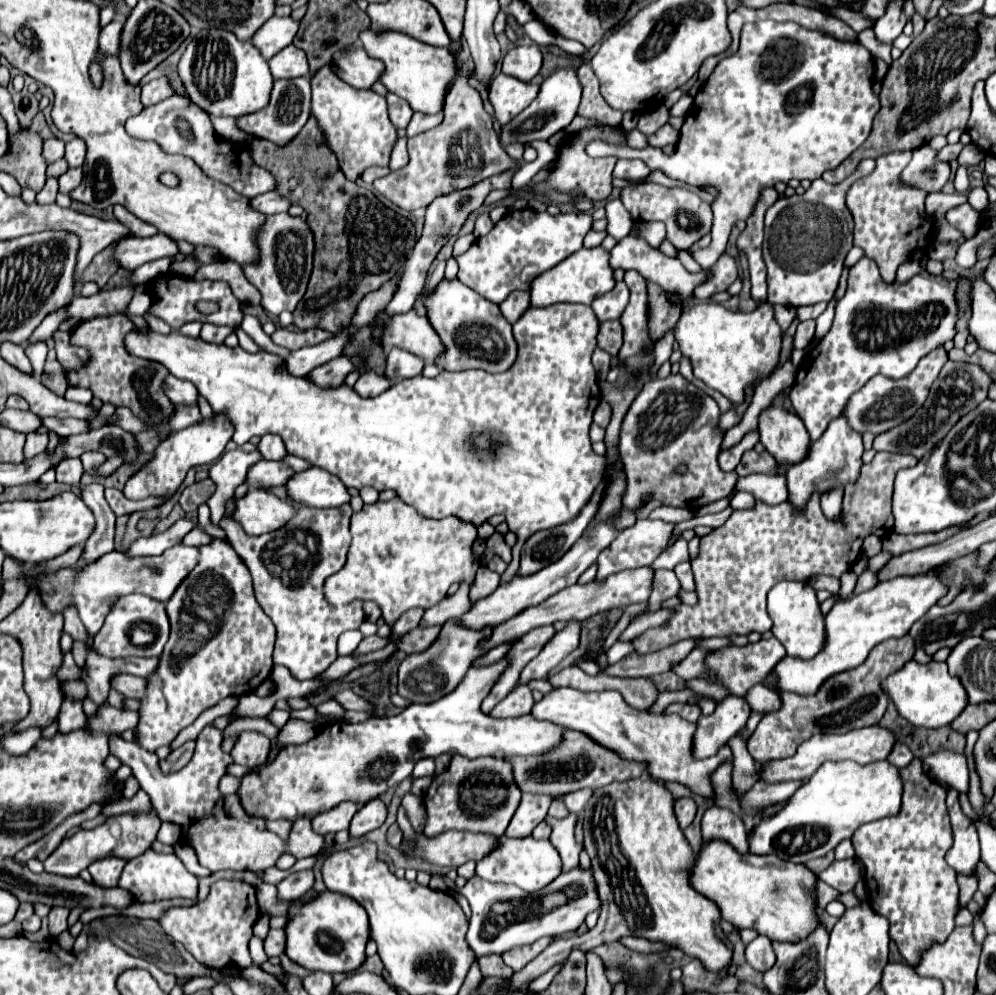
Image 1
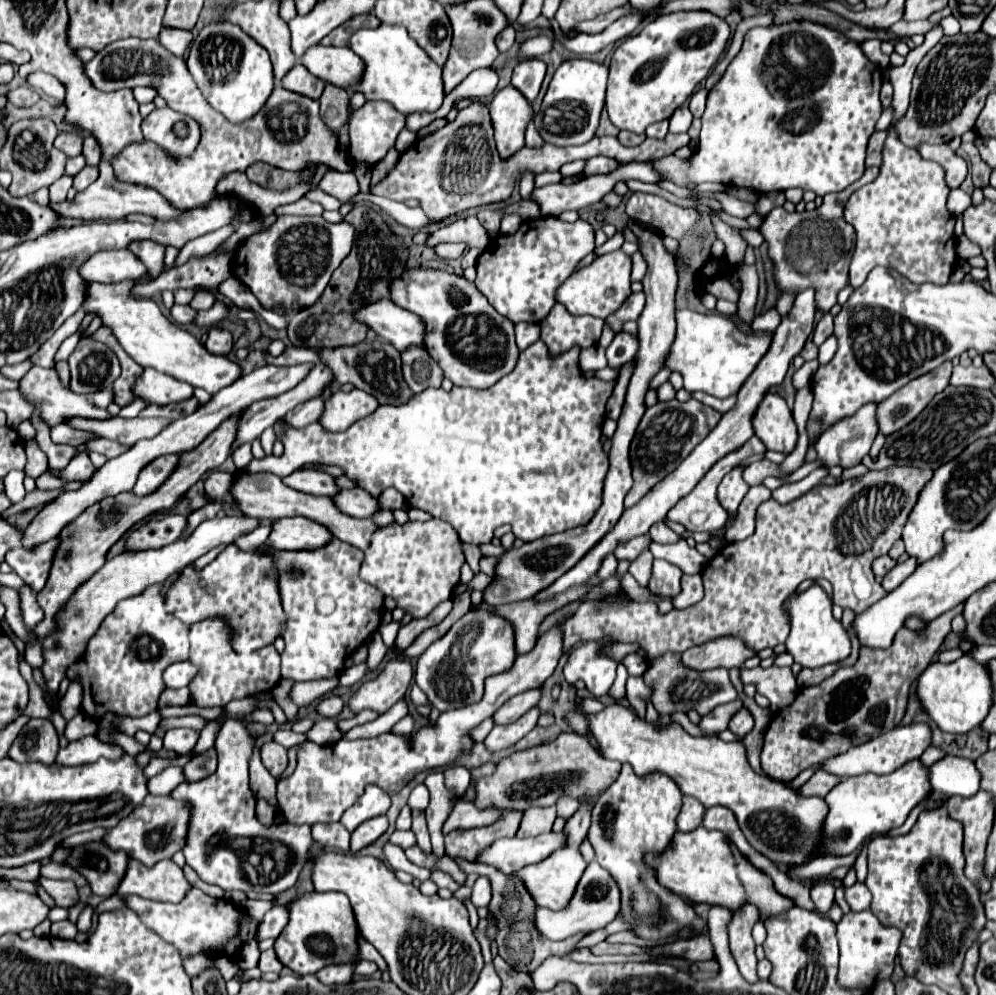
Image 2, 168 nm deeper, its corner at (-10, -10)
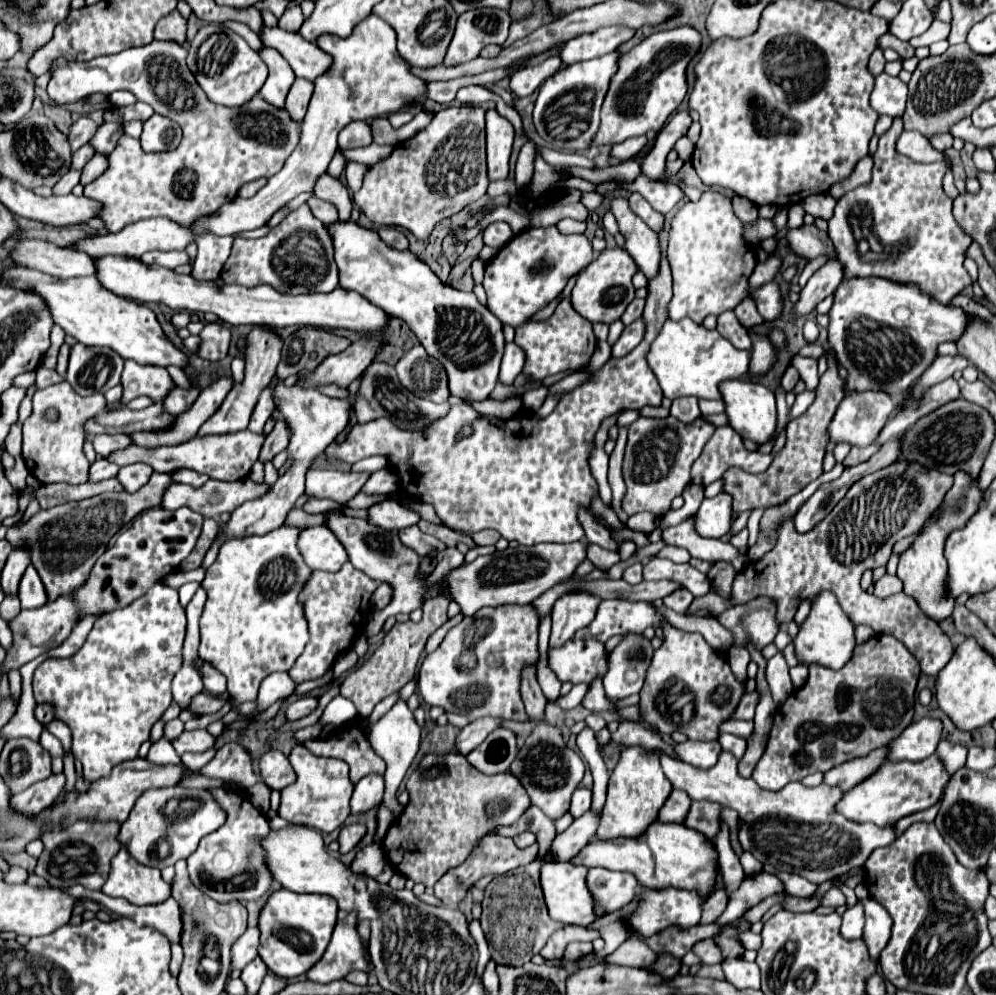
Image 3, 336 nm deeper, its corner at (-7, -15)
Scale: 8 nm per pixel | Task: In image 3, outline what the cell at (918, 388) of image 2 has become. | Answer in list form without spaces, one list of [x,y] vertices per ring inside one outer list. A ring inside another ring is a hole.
[[[941,355],[933,361],[933,365],[921,375],[915,391],[913,391],[913,399],[919,399],[919,395],[923,393],[923,389],[941,383],[943,379],[949,379],[955,371],[963,371],[967,365],[971,365],[971,361],[963,355]]]

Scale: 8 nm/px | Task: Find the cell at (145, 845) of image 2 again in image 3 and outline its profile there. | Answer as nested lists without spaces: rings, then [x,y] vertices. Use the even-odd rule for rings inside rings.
[[[171,787],[143,791],[129,817],[121,823],[119,841],[139,863],[163,869],[167,865],[175,865],[179,859],[187,859],[197,849],[199,841],[217,831],[225,819],[227,813],[207,789]]]

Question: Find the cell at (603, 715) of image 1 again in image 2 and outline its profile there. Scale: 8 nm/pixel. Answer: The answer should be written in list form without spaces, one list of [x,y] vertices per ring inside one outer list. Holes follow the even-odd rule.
[[[620,702],[604,706],[598,714],[584,714],[574,708],[566,714],[566,722],[578,736],[594,738],[604,758],[630,764],[640,778],[662,772],[678,784],[682,794],[698,798],[704,806],[730,808],[752,846],[774,862],[802,862],[810,842],[818,836],[818,826],[826,816],[824,800],[818,796],[798,798],[796,790],[784,782],[756,774],[746,760],[744,744],[738,740],[724,742],[716,736],[690,736],[678,722],[656,726],[640,720],[632,708]]]

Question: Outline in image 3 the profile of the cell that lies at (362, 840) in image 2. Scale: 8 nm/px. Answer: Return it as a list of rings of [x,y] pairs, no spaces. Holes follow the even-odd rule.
[[[355,823],[355,825],[343,825],[341,827],[341,833],[339,833],[339,851],[341,853],[349,853],[357,843],[359,839],[365,835],[365,825],[361,823]]]

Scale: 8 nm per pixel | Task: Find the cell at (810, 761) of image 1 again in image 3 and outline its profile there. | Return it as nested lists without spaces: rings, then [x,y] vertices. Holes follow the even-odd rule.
[[[923,717],[917,723],[911,723],[903,735],[889,745],[889,761],[891,759],[907,759],[907,761],[921,761],[935,753],[937,743],[941,739],[943,723],[939,719]]]

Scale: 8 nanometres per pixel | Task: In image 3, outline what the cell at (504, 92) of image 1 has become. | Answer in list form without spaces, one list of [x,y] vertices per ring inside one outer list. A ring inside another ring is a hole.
[[[495,109],[487,111],[487,175],[489,181],[507,179],[509,155],[513,145],[515,129]]]

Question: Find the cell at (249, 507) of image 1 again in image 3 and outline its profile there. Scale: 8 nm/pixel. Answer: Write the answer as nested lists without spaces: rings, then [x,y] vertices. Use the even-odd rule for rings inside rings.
[[[327,525],[307,527],[303,535],[299,535],[299,549],[305,563],[317,571],[339,571],[341,565],[349,561],[345,547]]]

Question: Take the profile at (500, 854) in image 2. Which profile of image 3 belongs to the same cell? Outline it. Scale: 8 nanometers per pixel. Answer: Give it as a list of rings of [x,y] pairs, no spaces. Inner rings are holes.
[[[591,809],[583,813],[581,817],[577,817],[565,833],[559,833],[555,837],[553,853],[557,853],[561,861],[569,861],[573,855],[577,855],[579,849],[583,849],[587,843],[591,843],[591,839],[595,839],[599,817],[601,813],[591,811]]]

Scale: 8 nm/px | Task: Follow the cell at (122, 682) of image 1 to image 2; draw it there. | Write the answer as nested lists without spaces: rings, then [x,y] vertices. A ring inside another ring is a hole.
[[[166,688],[160,696],[158,706],[186,706],[186,702],[190,702],[190,692],[186,688],[168,689]]]

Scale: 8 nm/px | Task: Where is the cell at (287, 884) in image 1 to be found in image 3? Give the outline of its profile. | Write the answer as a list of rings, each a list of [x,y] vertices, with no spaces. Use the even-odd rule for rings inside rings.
[[[249,927],[231,947],[231,967],[243,971],[243,967],[257,957],[257,945],[259,931],[255,931],[255,927]]]

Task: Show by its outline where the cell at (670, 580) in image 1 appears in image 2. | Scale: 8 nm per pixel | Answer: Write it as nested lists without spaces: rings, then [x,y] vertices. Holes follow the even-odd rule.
[[[654,560],[654,576],[650,580],[650,590],[666,596],[680,594],[680,578],[682,570],[676,564],[670,564],[666,560]]]

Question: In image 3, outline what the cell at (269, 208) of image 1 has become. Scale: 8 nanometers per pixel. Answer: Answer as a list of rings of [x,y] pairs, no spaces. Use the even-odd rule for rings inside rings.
[[[311,197],[307,203],[309,203],[313,215],[315,215],[321,223],[327,225],[327,223],[335,223],[335,221],[337,221],[337,207],[335,207],[333,203],[327,203],[327,201],[319,199],[319,197]]]

